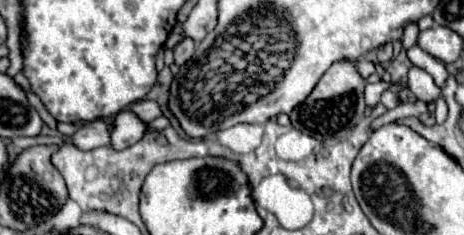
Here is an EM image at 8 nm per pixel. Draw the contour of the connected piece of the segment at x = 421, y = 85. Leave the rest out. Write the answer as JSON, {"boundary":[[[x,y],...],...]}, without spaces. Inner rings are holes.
{"boundary":[[[413,66],[409,70],[409,76],[407,76],[407,88],[417,96],[417,100],[423,100],[423,102],[429,102],[429,100],[435,100],[441,90],[435,86],[431,74],[427,74],[423,68],[419,66]]]}

